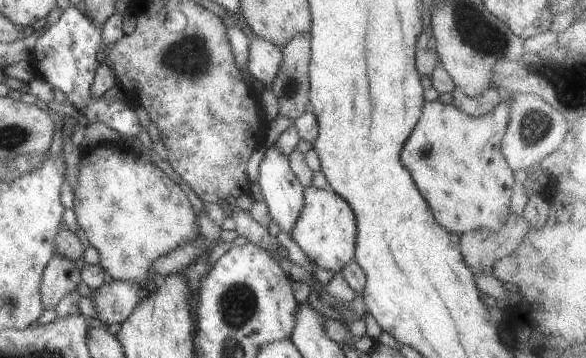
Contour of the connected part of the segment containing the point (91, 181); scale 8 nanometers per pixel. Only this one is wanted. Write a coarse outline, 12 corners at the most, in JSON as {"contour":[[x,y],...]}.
{"contour":[[122,142],[83,149],[78,225],[113,280],[201,235],[187,195]]}

